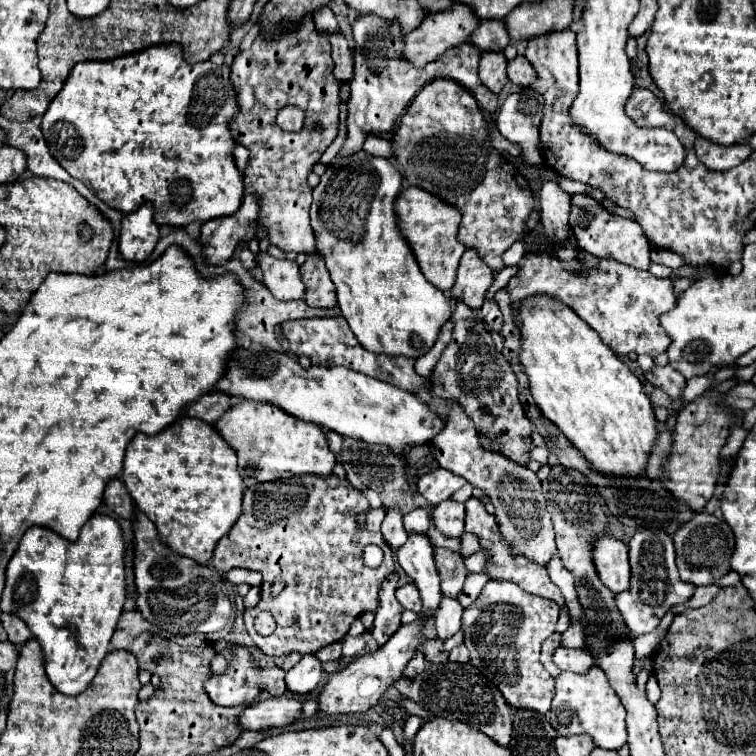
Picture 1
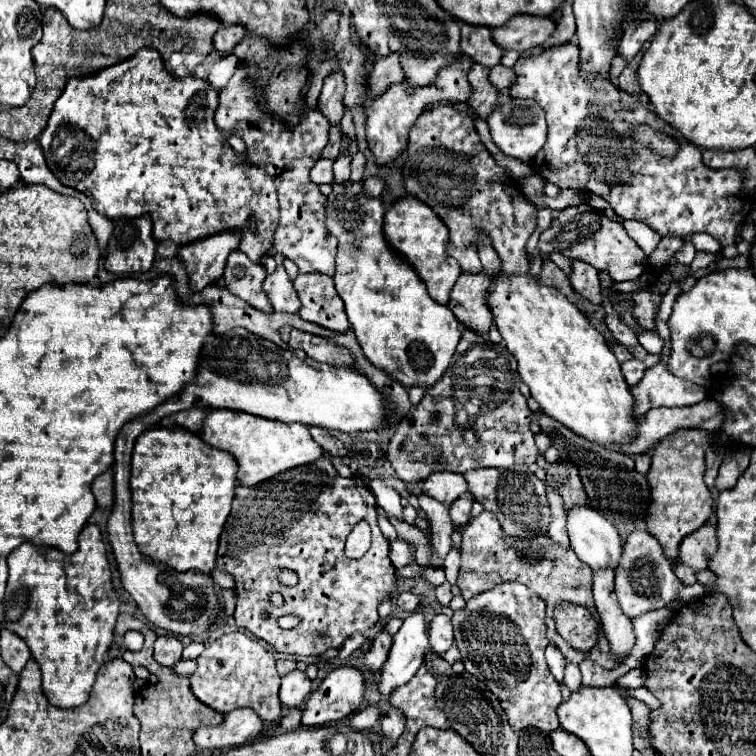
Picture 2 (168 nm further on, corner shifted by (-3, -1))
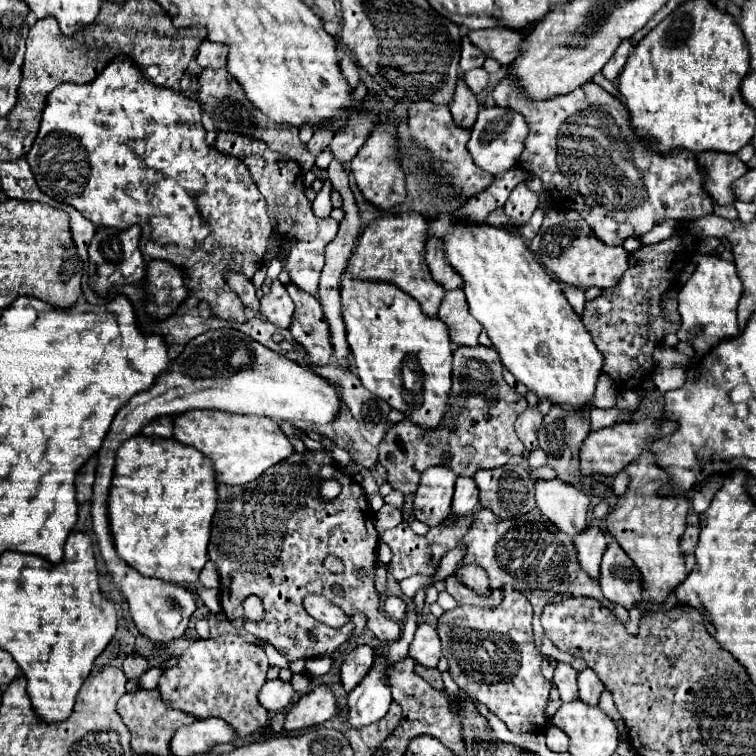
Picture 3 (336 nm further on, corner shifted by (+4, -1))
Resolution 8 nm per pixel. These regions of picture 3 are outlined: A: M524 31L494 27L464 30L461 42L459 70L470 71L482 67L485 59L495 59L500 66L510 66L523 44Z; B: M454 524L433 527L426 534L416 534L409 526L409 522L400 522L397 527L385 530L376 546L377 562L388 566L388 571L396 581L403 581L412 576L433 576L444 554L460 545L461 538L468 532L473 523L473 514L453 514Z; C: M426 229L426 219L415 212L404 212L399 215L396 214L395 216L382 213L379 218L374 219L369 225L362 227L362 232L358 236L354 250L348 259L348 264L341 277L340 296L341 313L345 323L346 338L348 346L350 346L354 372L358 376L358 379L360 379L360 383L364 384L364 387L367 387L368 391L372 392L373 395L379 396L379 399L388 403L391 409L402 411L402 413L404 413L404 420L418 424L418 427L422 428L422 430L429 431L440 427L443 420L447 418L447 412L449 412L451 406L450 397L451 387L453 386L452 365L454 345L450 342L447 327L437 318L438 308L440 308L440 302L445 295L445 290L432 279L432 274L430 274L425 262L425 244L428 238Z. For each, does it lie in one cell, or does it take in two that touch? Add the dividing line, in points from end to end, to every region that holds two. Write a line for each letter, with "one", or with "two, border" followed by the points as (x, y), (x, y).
A: two, border (463, 35), (475, 46), (486, 58)
B: two, border (380, 541), (391, 550), (391, 559), (388, 566)
C: two, border (344, 273), (355, 279), (390, 282), (411, 296), (426, 315), (436, 318)

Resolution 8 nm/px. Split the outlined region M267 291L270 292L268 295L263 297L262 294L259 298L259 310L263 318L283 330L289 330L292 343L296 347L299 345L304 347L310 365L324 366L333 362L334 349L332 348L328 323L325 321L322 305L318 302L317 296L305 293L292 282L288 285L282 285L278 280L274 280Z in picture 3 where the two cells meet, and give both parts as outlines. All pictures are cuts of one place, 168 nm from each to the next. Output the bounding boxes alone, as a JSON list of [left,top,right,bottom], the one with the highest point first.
[[259,280,295,330],[286,282,334,366]]

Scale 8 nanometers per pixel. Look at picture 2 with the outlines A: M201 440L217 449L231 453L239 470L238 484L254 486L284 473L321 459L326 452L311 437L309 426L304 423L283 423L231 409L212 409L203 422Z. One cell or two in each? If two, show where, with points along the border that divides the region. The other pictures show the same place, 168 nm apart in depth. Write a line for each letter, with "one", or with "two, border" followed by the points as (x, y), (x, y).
A: one

